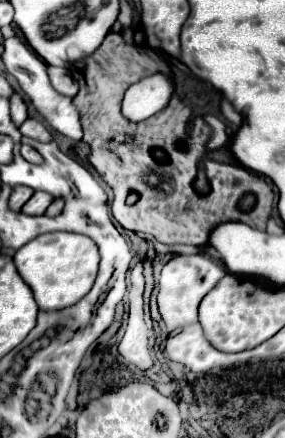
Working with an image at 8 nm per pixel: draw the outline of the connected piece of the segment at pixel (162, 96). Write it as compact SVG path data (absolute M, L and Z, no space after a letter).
M155 73L133 83L123 97L121 113L129 121L143 121L165 109L173 97L175 85L163 73Z

